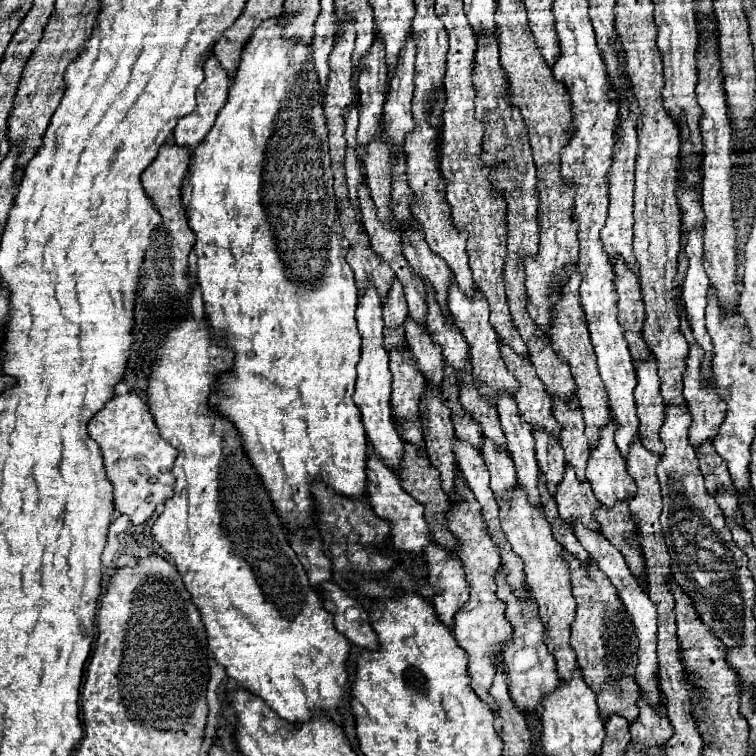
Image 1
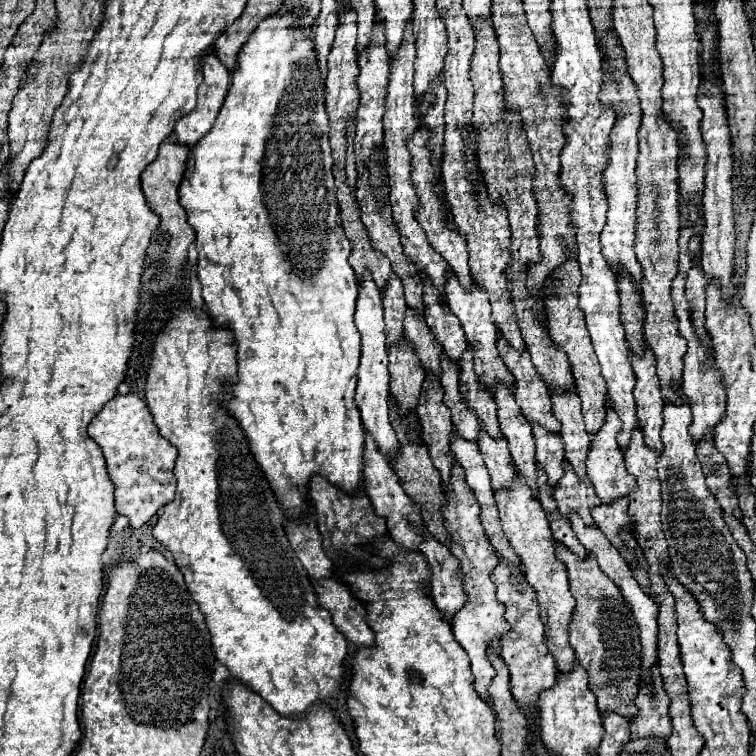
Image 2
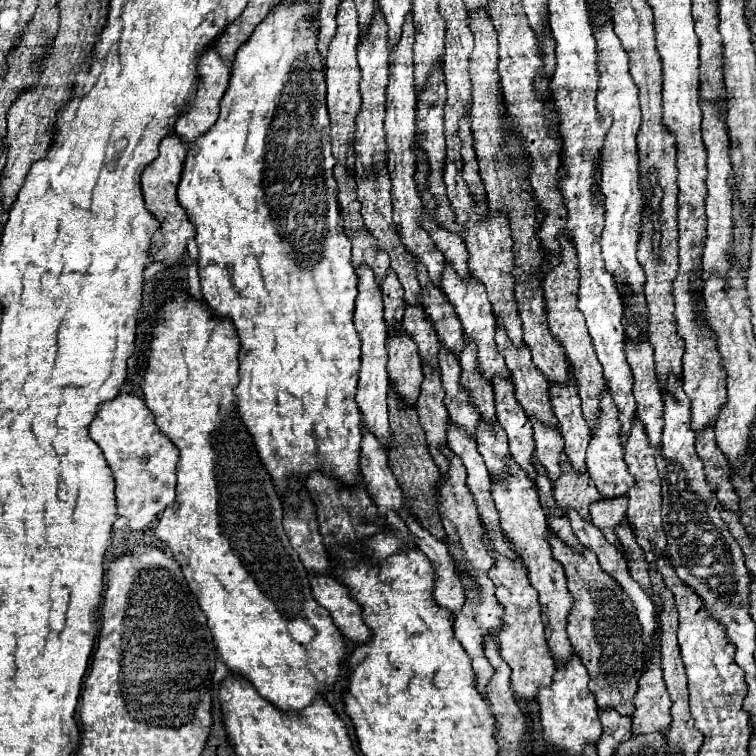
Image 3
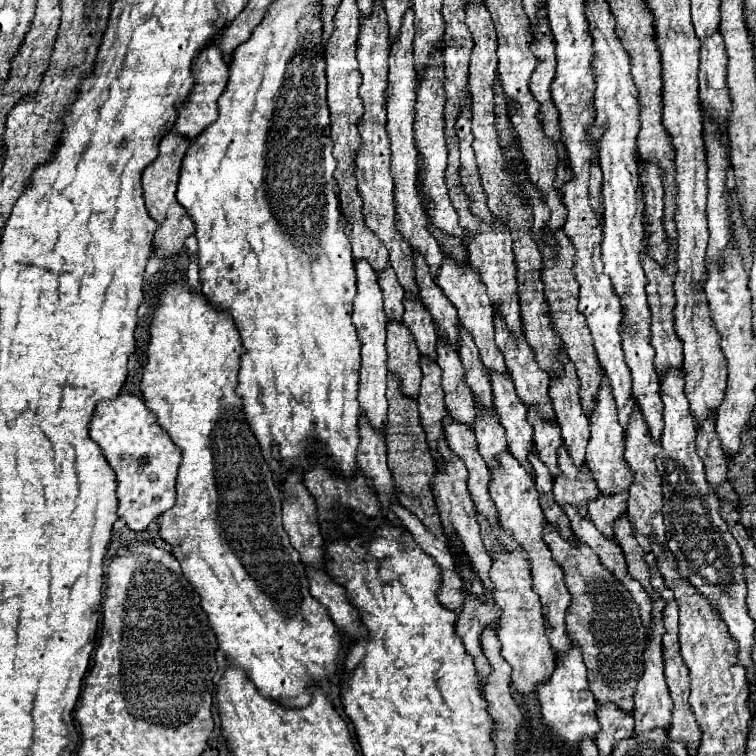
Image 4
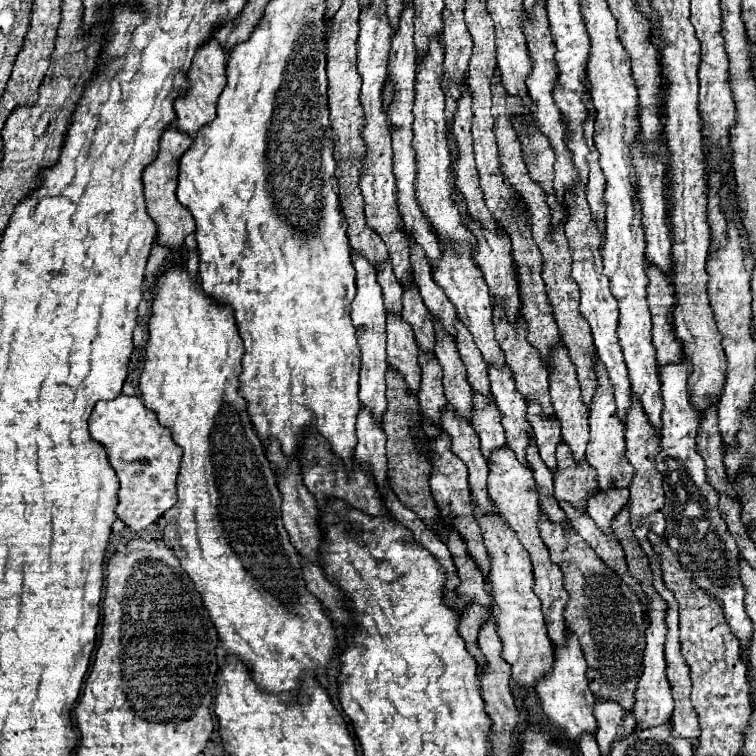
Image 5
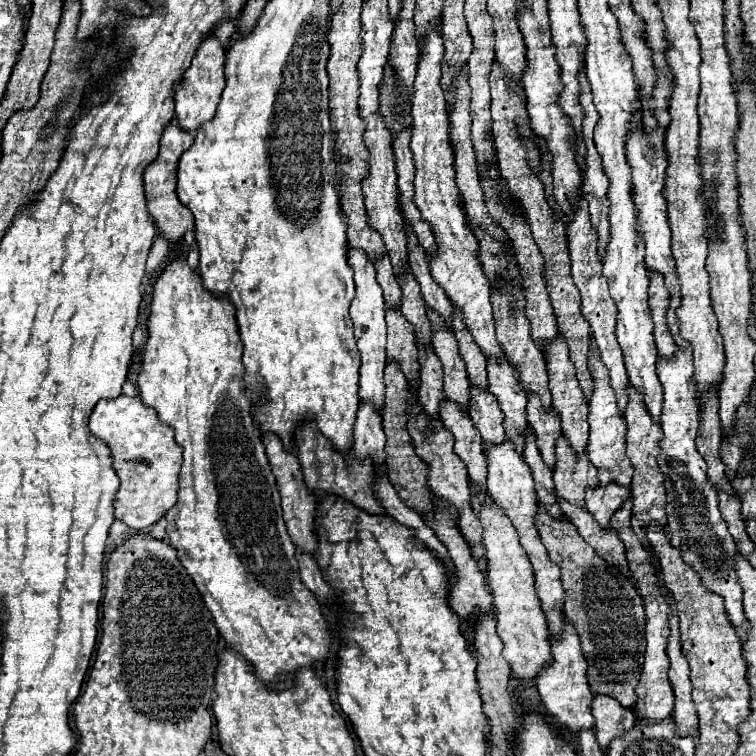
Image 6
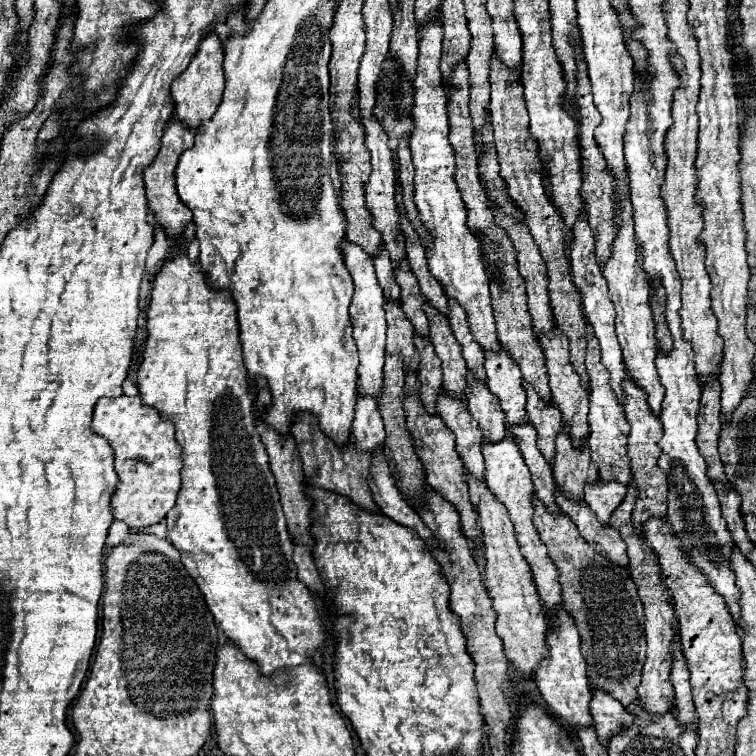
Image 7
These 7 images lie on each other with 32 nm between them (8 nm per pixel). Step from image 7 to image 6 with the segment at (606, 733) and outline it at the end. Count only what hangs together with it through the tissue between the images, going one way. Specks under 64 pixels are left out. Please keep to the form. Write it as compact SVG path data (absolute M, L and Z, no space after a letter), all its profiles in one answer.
M608 696L594 698L592 714L596 718L596 740L604 752L614 738L624 736L628 730L632 730L632 720L636 720L630 708L622 708L620 704L616 704L616 700Z

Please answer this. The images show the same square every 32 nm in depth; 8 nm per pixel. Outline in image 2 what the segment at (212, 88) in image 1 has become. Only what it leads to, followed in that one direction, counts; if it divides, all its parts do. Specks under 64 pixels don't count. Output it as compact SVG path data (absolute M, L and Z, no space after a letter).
M210 52L202 60L202 74L204 74L204 82L198 86L196 108L176 122L174 136L178 144L194 146L202 136L206 136L206 132L214 126L214 120L224 104L230 86L230 74L218 62L216 54Z

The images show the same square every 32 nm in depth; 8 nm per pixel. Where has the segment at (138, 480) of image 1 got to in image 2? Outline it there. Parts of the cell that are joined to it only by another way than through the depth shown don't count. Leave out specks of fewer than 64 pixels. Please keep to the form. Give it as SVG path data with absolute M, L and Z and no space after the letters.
M138 394L114 396L88 424L90 438L102 448L110 480L116 486L116 510L130 518L130 526L138 528L152 520L152 516L174 498L176 478L172 474L178 450L168 444Z

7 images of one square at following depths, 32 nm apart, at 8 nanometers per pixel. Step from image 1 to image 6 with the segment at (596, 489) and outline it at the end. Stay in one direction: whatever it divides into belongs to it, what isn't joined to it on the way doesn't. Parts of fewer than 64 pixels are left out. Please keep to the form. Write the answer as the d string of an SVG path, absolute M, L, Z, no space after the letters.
M592 340L590 344L590 372L594 376L594 394L590 400L590 414L588 414L588 424L590 424L590 440L588 440L588 460L596 466L598 470L598 480L600 486L608 484L618 484L618 486L628 486L634 474L634 468L630 460L626 458L626 422L618 412L616 398L610 386L610 376L608 370L604 368L600 360L600 352Z

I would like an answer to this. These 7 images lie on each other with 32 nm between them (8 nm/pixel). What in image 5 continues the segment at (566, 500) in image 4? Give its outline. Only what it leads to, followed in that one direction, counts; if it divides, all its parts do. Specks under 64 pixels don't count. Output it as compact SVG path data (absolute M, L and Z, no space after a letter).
M564 442L558 446L556 456L558 472L554 474L554 496L558 502L568 502L584 514L586 500L598 492L596 476L592 468L588 468L586 460L580 464L572 460L572 452Z

